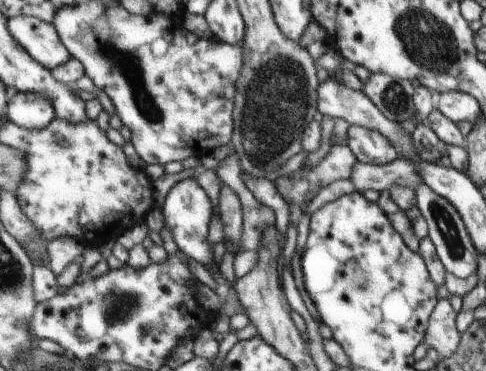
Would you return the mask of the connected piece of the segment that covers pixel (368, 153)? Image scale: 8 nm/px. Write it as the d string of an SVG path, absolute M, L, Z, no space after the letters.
M350 125L348 128L347 146L359 162L365 164L388 164L398 158L394 146L382 133L360 125Z

